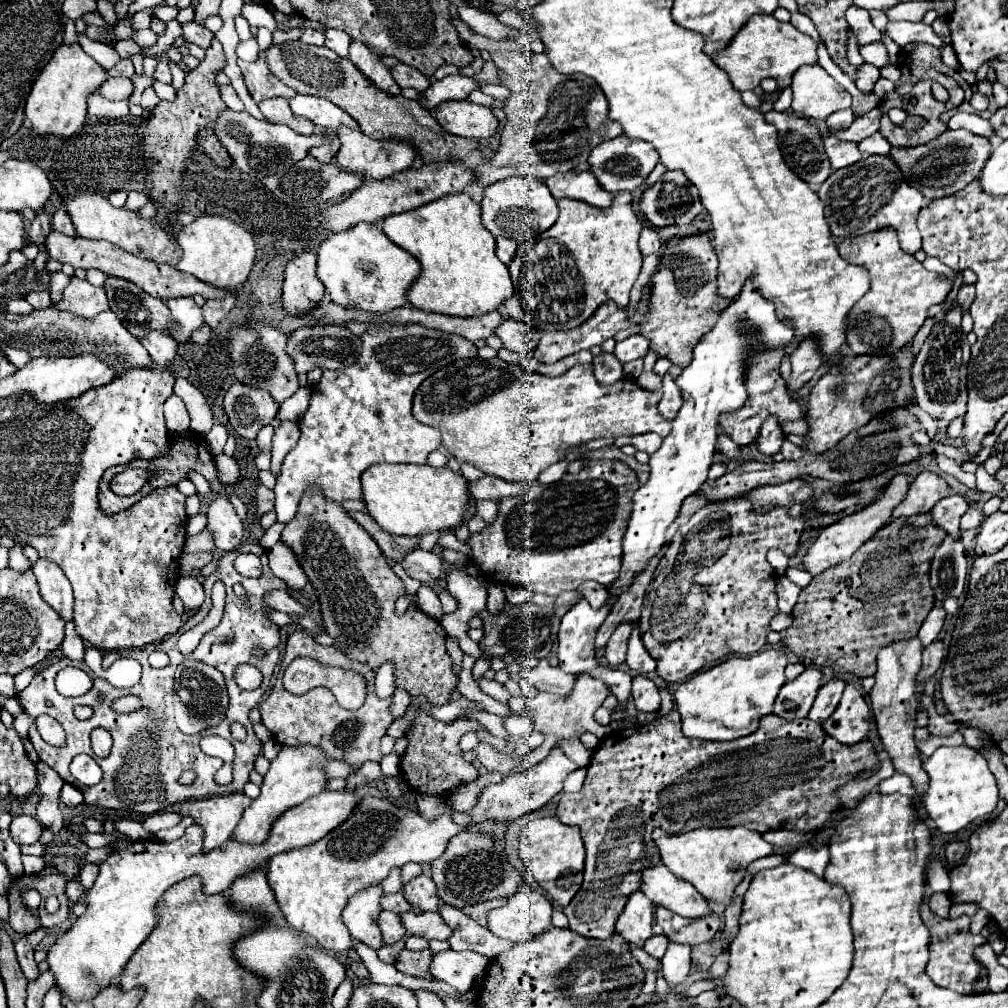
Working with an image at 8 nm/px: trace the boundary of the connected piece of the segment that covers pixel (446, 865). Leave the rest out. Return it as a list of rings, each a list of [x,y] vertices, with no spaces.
[[[476,831],[454,835],[444,855],[432,861],[430,871],[432,871],[432,879],[438,887],[438,897],[442,899],[442,903],[448,903],[460,909],[466,905],[476,905],[476,903],[498,899],[498,897],[508,899],[524,885],[524,877],[510,863],[504,851],[504,841],[496,843],[488,835],[482,835]]]

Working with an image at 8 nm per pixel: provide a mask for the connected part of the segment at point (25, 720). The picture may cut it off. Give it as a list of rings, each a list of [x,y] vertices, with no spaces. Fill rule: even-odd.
[[[22,711],[18,717],[14,717],[14,729],[20,733],[22,743],[28,741],[28,727],[30,727],[32,723],[34,723],[34,721],[26,715],[26,711]]]

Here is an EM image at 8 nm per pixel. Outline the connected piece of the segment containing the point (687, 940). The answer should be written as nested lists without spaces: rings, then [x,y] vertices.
[[[656,907],[656,923],[664,929],[670,941],[690,947],[712,939],[720,931],[720,917],[716,913],[704,919],[684,919],[664,907]]]

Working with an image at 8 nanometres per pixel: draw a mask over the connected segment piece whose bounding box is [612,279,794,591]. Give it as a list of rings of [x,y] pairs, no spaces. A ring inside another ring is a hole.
[[[746,279],[742,291],[720,313],[714,329],[710,329],[694,347],[694,357],[688,367],[676,377],[676,385],[682,389],[682,407],[672,419],[672,431],[662,439],[662,447],[650,455],[650,479],[634,493],[634,509],[630,525],[624,537],[624,559],[620,577],[612,587],[624,591],[634,575],[642,571],[650,557],[654,557],[664,545],[666,527],[678,515],[682,501],[696,493],[708,477],[708,469],[714,461],[720,415],[736,413],[744,407],[746,393],[746,359],[756,349],[784,349],[794,337],[794,327],[776,317],[776,307],[754,289],[752,279]]]

